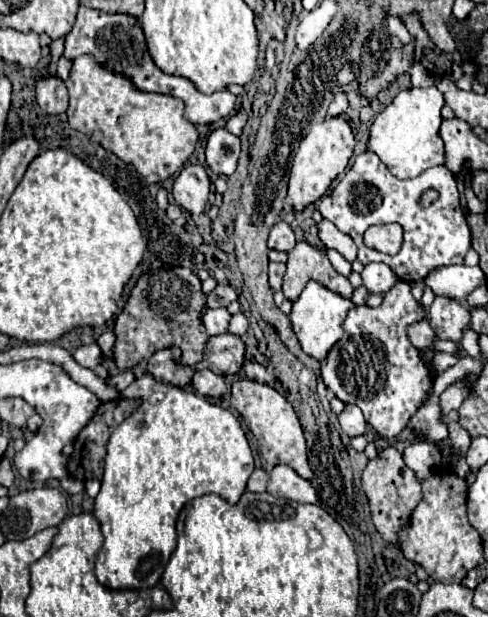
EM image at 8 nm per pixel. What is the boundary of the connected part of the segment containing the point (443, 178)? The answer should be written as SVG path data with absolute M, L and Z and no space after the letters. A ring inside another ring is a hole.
M365 151L357 155L357 165L353 165L347 171L341 183L329 195L321 197L319 211L325 219L333 221L333 225L339 231L347 233L357 243L359 261L363 265L373 261L387 263L391 265L395 275L399 275L399 279L405 283L421 281L437 267L463 263L465 253L471 249L471 231L467 227L463 209L459 205L457 183L453 173L445 165L431 167L423 171L417 179L401 181L395 175L391 175L391 171L381 163L381 159L375 153ZM429 187L439 191L439 199L429 207L421 207L419 195ZM383 223L399 223L405 231L403 247L395 257L369 249L363 243L365 229Z

